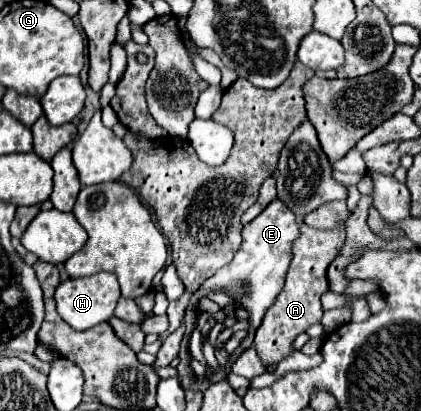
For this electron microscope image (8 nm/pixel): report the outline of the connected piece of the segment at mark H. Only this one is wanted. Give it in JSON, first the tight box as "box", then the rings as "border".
{"box":[56,272,120,331],"border":[[[100,272],[86,278],[76,278],[76,280],[66,280],[56,288],[58,314],[62,316],[66,324],[70,324],[77,331],[90,330],[92,326],[106,322],[114,314],[118,298],[120,298],[120,286],[116,282],[116,276],[108,272]]]}

